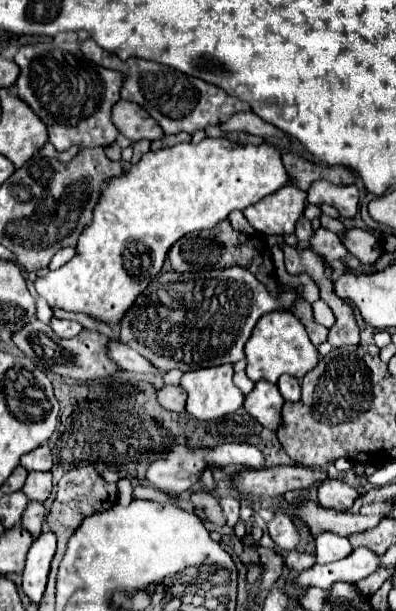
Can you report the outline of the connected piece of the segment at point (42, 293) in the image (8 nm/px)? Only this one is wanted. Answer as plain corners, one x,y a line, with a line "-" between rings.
207,137
207,139
203,139
203,141
197,143
197,145
193,145
193,143
181,143
181,145
165,147
165,149
159,149
159,151
149,151
149,153
145,153
145,155
141,157
139,163
131,165
129,171
125,171
123,175
113,177
113,179
109,179
109,181
105,181
105,183
101,185
101,195
99,195
97,207
93,209
93,221
91,221
89,227
85,227
83,235
79,237
77,255
75,255
69,263
65,263
63,267
59,267
57,271
51,271
51,273
47,273
45,277
39,277
39,279
35,281
35,289
37,289
39,297
43,297
43,299
49,303
49,307
59,307
59,309
63,309
63,311
85,313
85,315
91,315
91,317
101,319
101,321
105,321
105,323
115,323
115,325
117,325
119,319
121,319
121,315
133,305
133,301
137,299
137,295
149,285
149,279
153,279
153,277
161,271
161,267
163,267
163,263
165,263
165,257
167,257
167,253
169,253
169,247
171,247
177,239
185,237
187,233
199,231
199,229
213,229
213,227
215,227
221,219
225,219
231,211
235,211
235,209
245,209
245,207
257,203
259,199
263,199
265,195
269,195
269,193
281,189
283,185
287,185
287,183
285,183
287,179
289,179
289,177
287,177
285,169
283,169
281,155
279,155
277,147
273,147
273,145
269,145
269,143
263,143
263,145
255,147
255,145
237,145
237,143
231,143
231,141
227,141
227,139
211,139
211,137

